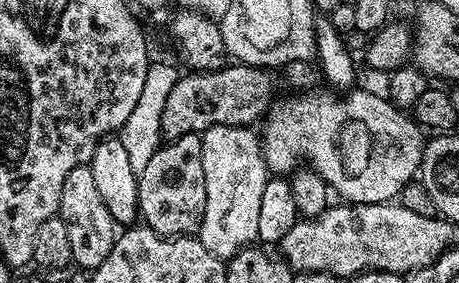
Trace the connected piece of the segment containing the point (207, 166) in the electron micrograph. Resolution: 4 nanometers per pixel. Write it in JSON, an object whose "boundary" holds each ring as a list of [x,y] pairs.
{"boundary":[[[216,125],[201,132],[204,161],[204,221],[197,238],[216,258],[229,261],[258,238],[260,197],[268,178],[262,140],[249,126]]]}

